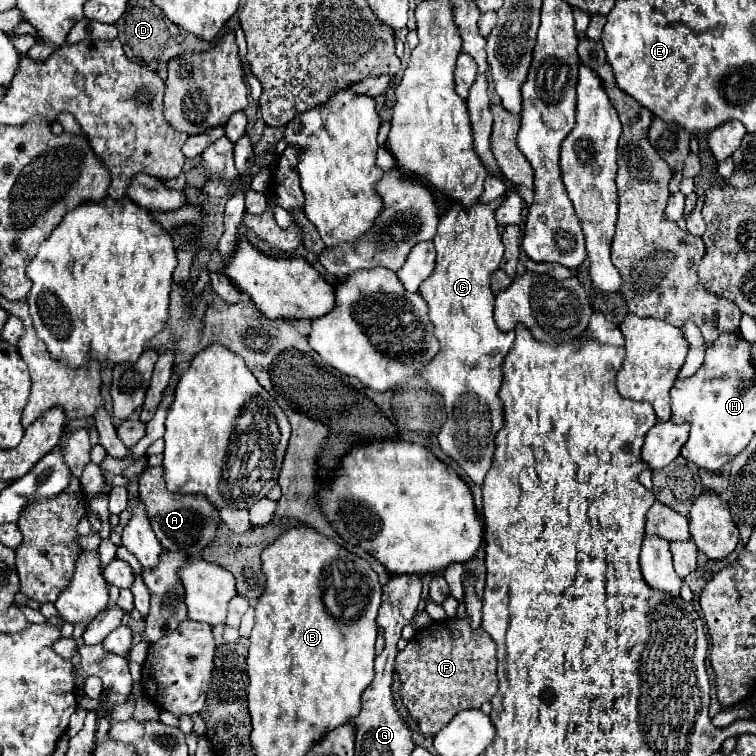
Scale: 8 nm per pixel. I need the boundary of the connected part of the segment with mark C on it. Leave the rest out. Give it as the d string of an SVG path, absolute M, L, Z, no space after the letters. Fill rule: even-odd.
M498 197L490 203L476 203L470 207L464 207L460 203L454 203L438 223L438 233L434 237L436 247L436 269L434 273L420 285L420 295L428 301L430 307L430 319L436 327L436 337L440 341L438 355L426 365L422 377L444 397L446 407L446 423L442 425L438 433L440 449L448 457L460 457L460 465L466 471L466 475L482 485L490 465L492 465L492 453L494 453L494 437L502 429L502 405L498 399L498 389L502 385L502 363L508 351L514 345L514 331L500 331L494 323L494 295L490 291L490 275L498 269L500 259L504 255L504 245L500 241L498 223L494 219L494 211L502 205L504 197Z

